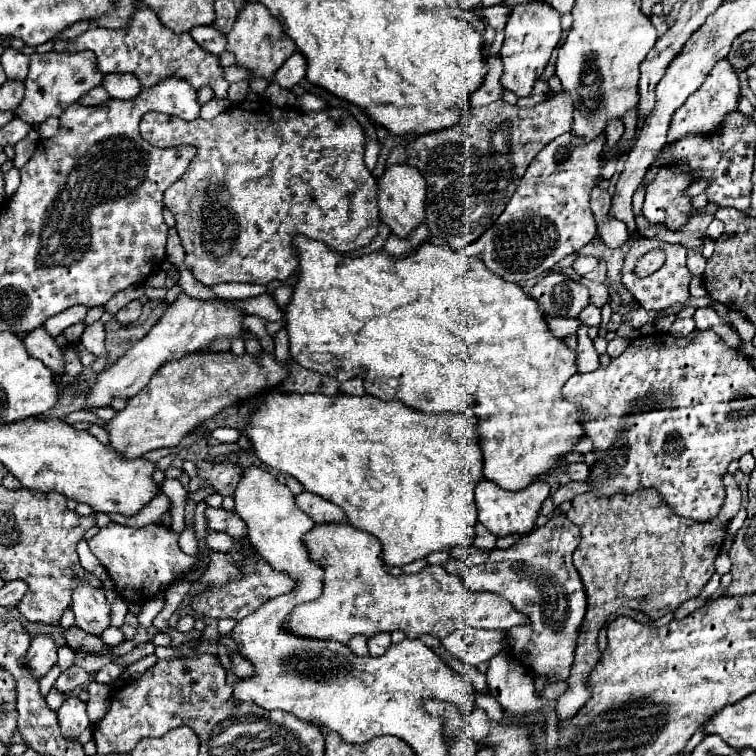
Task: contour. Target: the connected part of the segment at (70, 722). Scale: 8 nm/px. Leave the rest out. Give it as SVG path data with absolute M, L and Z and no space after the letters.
M67 698L63 706L57 710L57 716L59 716L59 726L65 738L75 740L89 726L85 702L79 698Z

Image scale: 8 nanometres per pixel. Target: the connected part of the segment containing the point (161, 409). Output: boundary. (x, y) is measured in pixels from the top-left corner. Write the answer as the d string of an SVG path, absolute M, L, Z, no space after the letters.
M195 352L179 360L169 360L153 374L149 384L127 402L127 408L117 412L115 418L107 422L111 448L121 452L125 458L139 458L149 450L175 446L203 420L217 416L223 408L235 404L237 400L249 398L259 390L273 388L283 378L283 364L267 352L257 356Z

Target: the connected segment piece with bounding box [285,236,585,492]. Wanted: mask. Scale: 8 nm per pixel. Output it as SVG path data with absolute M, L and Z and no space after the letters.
M297 236L295 246L299 250L299 282L295 284L293 300L285 310L287 320L287 332L289 332L289 344L291 344L291 358L301 362L301 366L319 372L319 374L333 374L339 382L359 378L363 380L363 388L369 396L375 396L379 400L391 402L397 400L413 410L425 412L425 414L461 414L463 410L473 410L479 418L479 434L481 434L481 450L483 450L483 476L485 480L495 482L499 488L515 492L527 488L533 478L537 480L541 474L547 474L555 470L561 462L561 458L567 452L573 452L575 444L585 436L583 428L583 412L579 406L573 406L571 402L565 402L563 398L563 384L577 372L577 352L567 348L565 340L555 338L541 314L541 308L537 302L523 292L521 286L513 282L505 282L503 278L497 278L493 272L487 270L487 266L479 258L465 258L459 252L451 250L449 246L435 246L435 244L421 244L417 254L409 256L407 260L395 260L387 252L373 252L359 258L345 258L339 252L331 252L323 242Z

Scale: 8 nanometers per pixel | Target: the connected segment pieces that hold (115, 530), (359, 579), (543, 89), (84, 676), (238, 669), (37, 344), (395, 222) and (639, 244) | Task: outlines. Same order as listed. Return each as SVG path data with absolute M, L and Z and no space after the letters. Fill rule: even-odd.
M109 522L109 526L101 528L87 544L113 578L115 592L129 602L141 604L149 598L153 600L159 592L167 590L171 582L187 574L189 568L197 564L197 556L183 554L177 540L179 534L175 534L171 528L161 528L157 524L149 524L143 528L127 528Z
M331 522L331 524L317 524L305 536L305 548L309 558L323 568L323 594L317 600L305 602L297 606L285 618L285 630L301 638L319 638L319 640L337 640L347 644L355 634L363 634L371 638L379 632L393 632L403 630L407 638L419 638L421 634L433 634L437 638L445 638L455 630L463 630L465 626L473 628L487 628L487 630L509 630L513 626L525 624L527 616L517 612L505 598L497 594L485 592L469 592L459 576L445 572L443 566L427 566L419 574L401 574L391 576L385 570L381 560L381 544L379 540L363 530L353 528L347 522Z
M537 80L537 82L535 82L535 88L533 88L533 94L531 94L529 98L519 98L517 104L519 104L521 108L531 108L531 106L541 104L549 94L551 94L549 84L543 82L543 80Z
M71 666L67 672L61 672L61 676L55 682L55 690L59 690L61 694L69 694L73 692L77 686L83 686L91 680L89 672L79 668L79 666Z
M231 652L231 658L233 658L233 672L235 672L235 676L239 676L239 678L249 678L255 670L253 670L253 664L249 664L245 658L241 658L239 654L235 654L235 652Z
M45 328L33 330L33 334L25 334L23 342L25 342L27 352L31 356L39 358L57 376L61 376L65 372L65 356L63 356L63 350L57 346L55 338Z
M407 164L389 166L385 174L379 178L381 220L393 230L397 238L407 238L417 226L425 224L425 196L427 196L427 182L413 166Z
M637 236L633 246L629 248L629 252L625 254L625 262L623 262L623 268L621 268L621 282L633 292L633 296L637 298L637 302L641 304L641 308L645 310L653 310L653 312L661 312L661 310L667 310L675 304L687 304L689 300L689 282L691 282L691 274L687 270L687 250L679 244L667 244L667 242L659 242L659 240L647 240L645 236ZM651 248L661 248L667 256L663 268L659 268L657 272L653 272L651 276L647 278L637 278L633 274L633 268L637 264L637 260L641 256L645 256Z

